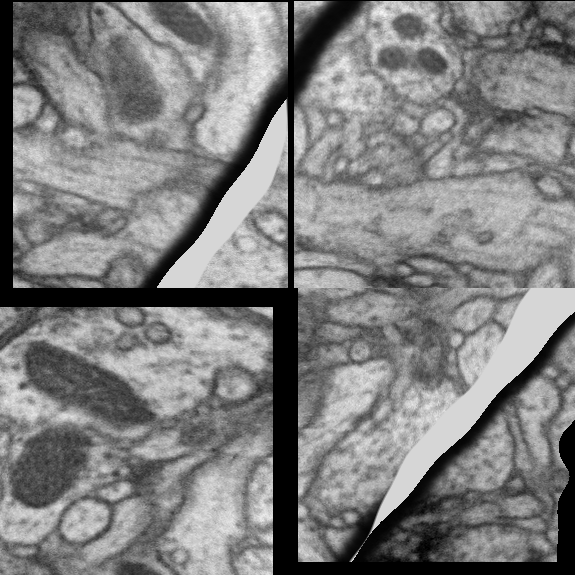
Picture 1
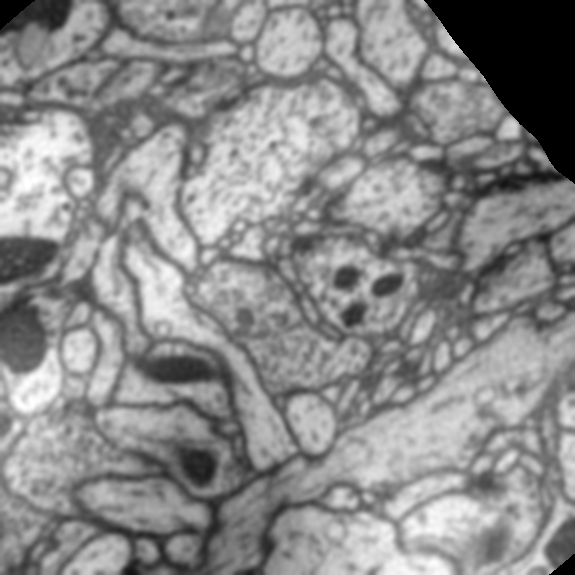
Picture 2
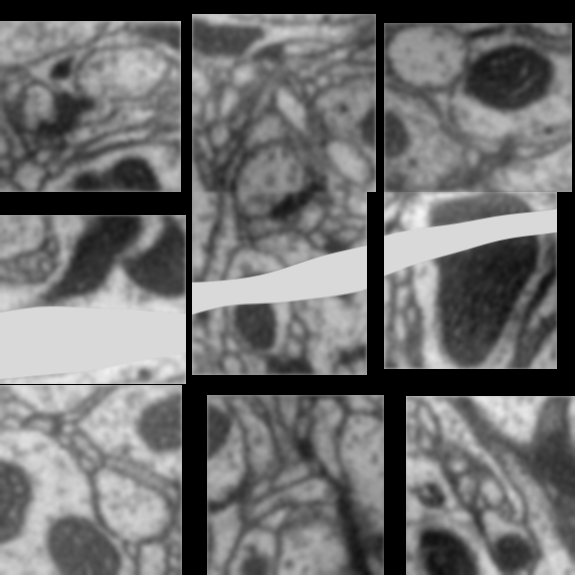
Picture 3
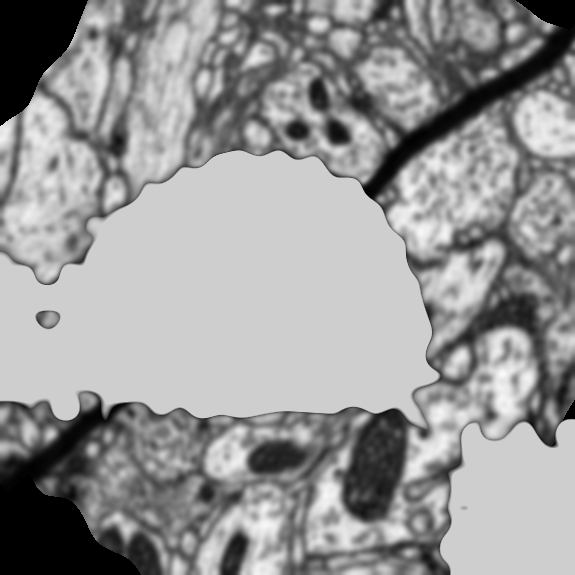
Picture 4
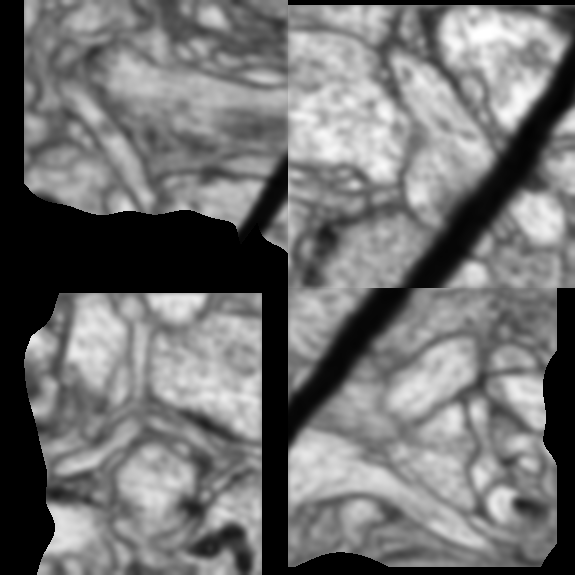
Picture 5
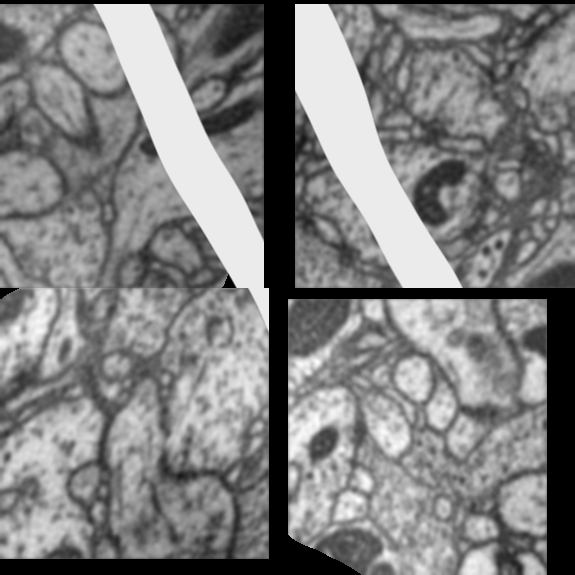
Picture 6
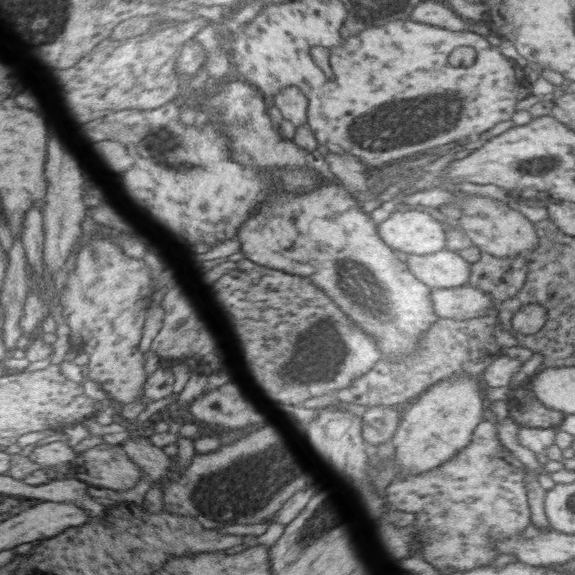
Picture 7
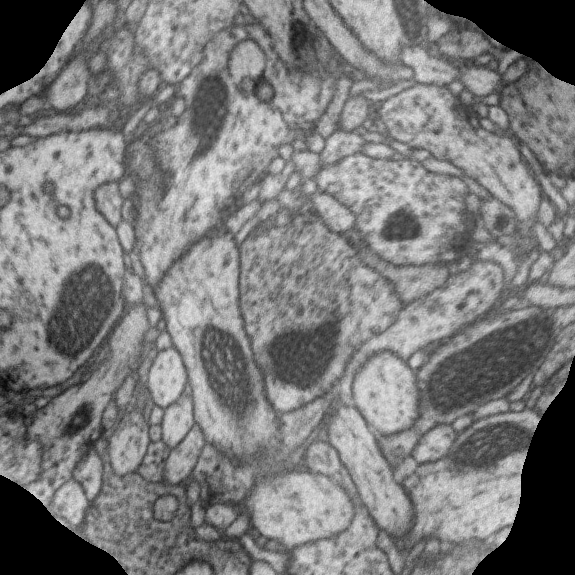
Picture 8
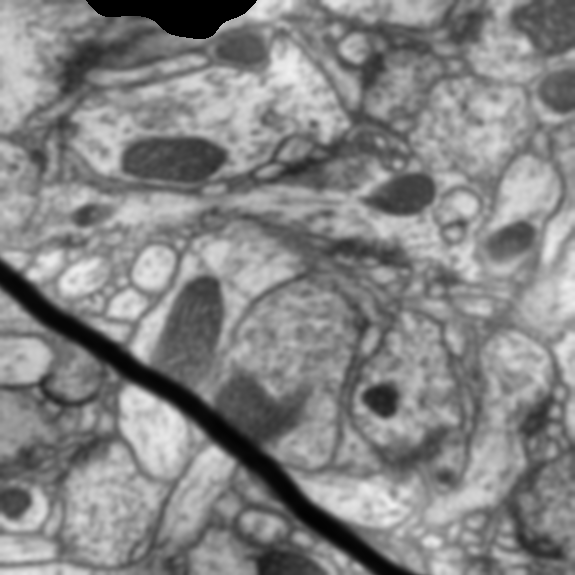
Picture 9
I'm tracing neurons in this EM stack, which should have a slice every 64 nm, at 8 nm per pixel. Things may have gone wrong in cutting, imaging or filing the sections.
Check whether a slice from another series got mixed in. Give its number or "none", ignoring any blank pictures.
3

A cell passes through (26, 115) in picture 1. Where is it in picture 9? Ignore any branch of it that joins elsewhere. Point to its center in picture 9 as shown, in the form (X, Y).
(12, 361)

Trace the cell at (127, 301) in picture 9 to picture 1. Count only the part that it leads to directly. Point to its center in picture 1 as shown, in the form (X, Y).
(132, 517)

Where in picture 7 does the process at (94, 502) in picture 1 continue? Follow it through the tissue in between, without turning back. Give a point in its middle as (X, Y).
(412, 233)

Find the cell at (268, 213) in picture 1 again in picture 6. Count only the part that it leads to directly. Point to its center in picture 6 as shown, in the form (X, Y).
(209, 94)

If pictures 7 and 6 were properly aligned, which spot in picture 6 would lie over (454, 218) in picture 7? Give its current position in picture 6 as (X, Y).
(394, 401)

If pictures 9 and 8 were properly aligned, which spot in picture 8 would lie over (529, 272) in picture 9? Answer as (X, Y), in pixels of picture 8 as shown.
(338, 58)

